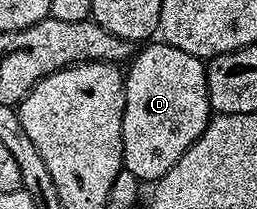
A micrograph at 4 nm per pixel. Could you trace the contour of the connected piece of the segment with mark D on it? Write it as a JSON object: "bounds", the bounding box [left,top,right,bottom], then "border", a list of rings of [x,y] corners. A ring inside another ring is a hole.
{"bounds":[123,43,211,183],"border":[[[154,43],[146,44],[144,48],[142,48],[146,49],[143,50],[142,53],[140,50],[140,52],[128,62],[127,68],[124,70],[125,110],[123,111],[123,168],[127,171],[131,171],[131,175],[138,177],[142,183],[156,183],[160,177],[167,175],[167,171],[171,171],[171,167],[175,167],[175,163],[179,163],[179,159],[183,159],[185,152],[197,142],[199,135],[203,135],[203,131],[208,127],[211,120],[209,96],[207,95],[207,75],[205,74],[206,62],[195,55],[187,55],[187,51],[179,51],[179,47],[171,47],[164,43],[153,44]]]}

